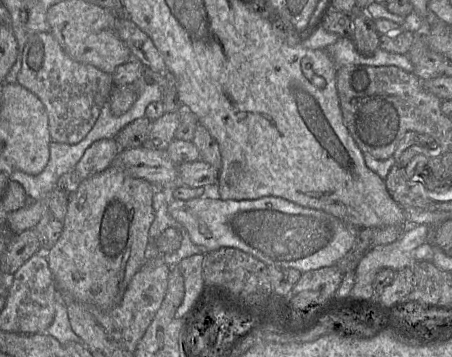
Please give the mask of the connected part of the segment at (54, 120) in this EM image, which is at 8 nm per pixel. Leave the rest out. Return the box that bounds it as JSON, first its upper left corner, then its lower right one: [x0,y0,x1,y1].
[16,32,114,145]

